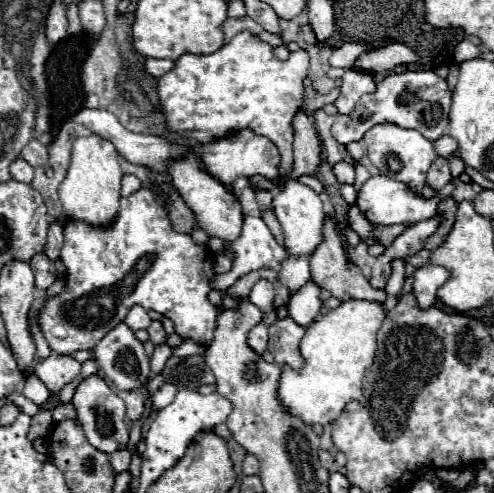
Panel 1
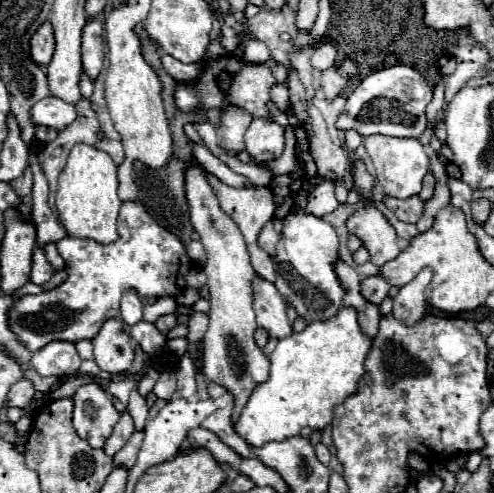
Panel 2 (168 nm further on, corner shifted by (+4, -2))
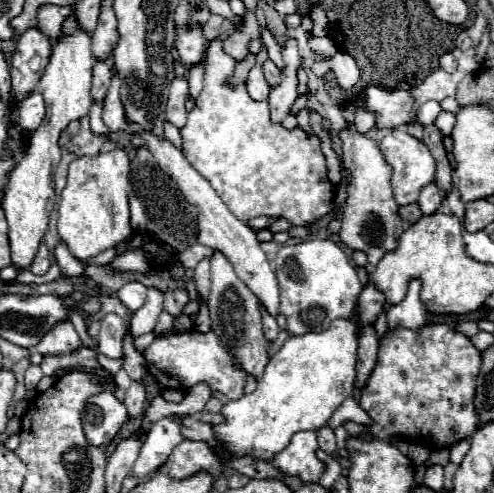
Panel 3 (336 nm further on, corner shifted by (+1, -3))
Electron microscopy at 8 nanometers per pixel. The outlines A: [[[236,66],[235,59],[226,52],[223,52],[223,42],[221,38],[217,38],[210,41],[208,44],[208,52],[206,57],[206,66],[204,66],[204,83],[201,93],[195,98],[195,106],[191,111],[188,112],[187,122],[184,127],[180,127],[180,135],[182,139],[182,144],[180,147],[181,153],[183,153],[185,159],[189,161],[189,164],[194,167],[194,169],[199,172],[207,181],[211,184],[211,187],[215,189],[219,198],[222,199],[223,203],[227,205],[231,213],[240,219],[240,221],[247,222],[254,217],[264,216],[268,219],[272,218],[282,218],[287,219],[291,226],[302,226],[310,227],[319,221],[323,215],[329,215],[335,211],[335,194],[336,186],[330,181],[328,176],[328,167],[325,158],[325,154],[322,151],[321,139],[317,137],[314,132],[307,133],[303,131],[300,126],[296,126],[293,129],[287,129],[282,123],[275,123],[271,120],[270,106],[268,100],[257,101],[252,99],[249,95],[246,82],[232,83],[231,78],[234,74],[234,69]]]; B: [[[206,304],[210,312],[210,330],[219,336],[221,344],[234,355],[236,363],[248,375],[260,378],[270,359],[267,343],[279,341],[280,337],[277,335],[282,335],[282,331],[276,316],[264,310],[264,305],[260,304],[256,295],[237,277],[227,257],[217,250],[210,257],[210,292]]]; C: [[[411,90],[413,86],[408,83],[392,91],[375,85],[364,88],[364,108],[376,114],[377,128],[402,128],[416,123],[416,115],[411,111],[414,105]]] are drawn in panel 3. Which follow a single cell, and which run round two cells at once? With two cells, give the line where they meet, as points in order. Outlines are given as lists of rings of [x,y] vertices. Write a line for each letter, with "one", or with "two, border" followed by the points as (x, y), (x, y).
A: one
B: two, border (260, 304), (261, 330), (268, 340)
C: one

